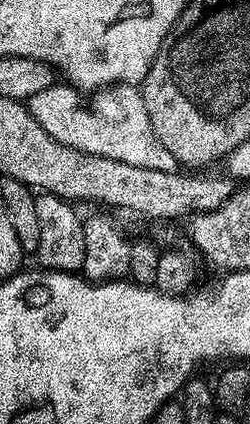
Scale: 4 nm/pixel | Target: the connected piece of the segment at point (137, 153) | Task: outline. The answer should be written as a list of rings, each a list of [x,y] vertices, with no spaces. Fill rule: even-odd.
[[[55,82],[48,90],[40,90],[40,94],[32,94],[28,102],[32,118],[44,126],[47,134],[52,134],[56,142],[64,142],[64,146],[72,146],[72,150],[80,150],[84,154],[96,154],[100,158],[116,158],[116,162],[128,162],[128,166],[144,166],[144,170],[179,171],[180,165],[172,154],[168,154],[164,142],[156,138],[156,130],[152,130],[152,122],[148,118],[148,109],[144,106],[141,91],[133,84],[112,84],[108,88],[99,88],[87,99],[79,89],[66,82]]]

